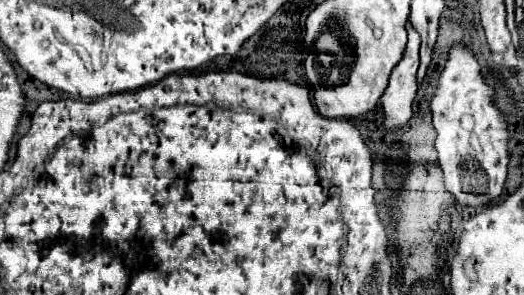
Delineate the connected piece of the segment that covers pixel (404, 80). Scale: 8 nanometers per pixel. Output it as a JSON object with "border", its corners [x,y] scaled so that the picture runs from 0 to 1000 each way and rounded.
{"border":[[[779,75],[779,156],[771,197],[744,251],[744,285],[725,332],[733,373],[733,441],[752,447],[767,434],[786,400],[786,339],[798,305],[794,244],[798,244],[798,169],[802,169],[802,122]]]}

